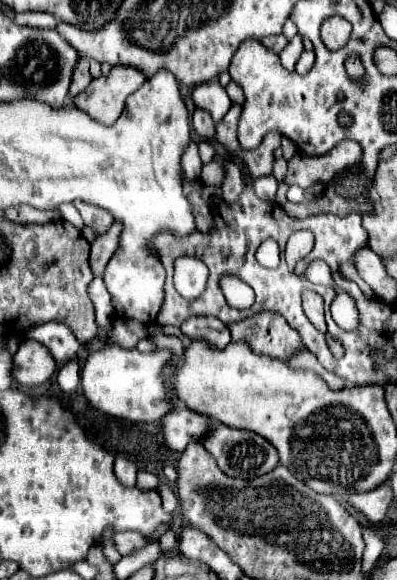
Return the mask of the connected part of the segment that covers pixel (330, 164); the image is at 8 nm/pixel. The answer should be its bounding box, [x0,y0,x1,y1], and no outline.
[276,139,362,201]

